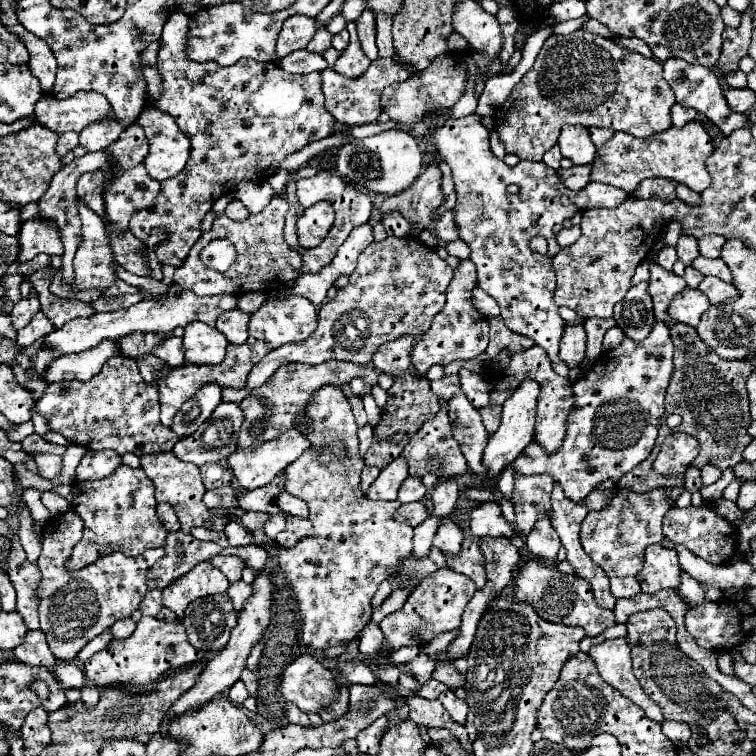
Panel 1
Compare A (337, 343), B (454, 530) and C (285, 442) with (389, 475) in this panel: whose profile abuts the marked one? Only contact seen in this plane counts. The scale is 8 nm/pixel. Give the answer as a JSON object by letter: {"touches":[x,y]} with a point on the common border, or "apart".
{"A":"apart","B":"apart","C":"apart"}

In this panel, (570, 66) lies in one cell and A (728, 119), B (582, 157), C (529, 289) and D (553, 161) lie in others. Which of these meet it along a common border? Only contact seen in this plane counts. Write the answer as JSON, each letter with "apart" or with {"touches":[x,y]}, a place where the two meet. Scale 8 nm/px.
{"A":{"touches":[667,82]},"B":{"touches":[570,124]},"C":{"touches":[531,160]},"D":{"touches":[547,150]}}

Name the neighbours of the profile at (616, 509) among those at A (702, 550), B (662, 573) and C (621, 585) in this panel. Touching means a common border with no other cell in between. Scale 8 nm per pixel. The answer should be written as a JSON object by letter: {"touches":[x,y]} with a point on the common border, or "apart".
{"A":{"touches":[662,521]},"B":{"touches":[644,555]},"C":{"touches":[622,576]}}

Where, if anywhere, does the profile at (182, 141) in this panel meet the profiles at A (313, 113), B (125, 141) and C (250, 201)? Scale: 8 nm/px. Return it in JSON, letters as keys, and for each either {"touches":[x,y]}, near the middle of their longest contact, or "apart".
{"A":{"touches":[181,131]},"B":{"touches":[145,137]},"C":"apart"}

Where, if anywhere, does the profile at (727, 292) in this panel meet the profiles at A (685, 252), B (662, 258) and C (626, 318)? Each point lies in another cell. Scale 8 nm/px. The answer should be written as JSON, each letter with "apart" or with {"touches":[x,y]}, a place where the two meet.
{"A":"apart","B":"apart","C":"apart"}

